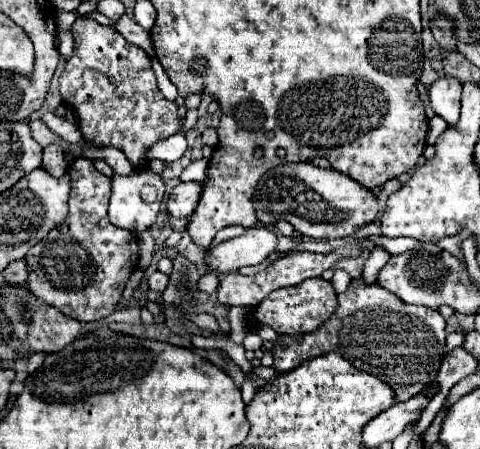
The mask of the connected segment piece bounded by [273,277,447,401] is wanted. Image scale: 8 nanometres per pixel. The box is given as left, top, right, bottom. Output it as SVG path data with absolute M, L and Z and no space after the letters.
M355 277L355 279L351 279L347 291L339 295L337 311L331 315L329 321L325 321L319 327L319 331L315 331L311 335L303 335L299 339L289 337L289 335L281 335L283 343L275 345L273 369L277 373L287 373L287 371L299 367L307 359L335 351L335 353L343 355L347 361L351 361L359 371L365 371L365 373L375 375L377 379L385 381L395 391L397 401L409 401L419 391L423 391L431 381L437 379L441 361L447 353L447 349L445 349L445 325L447 323L439 311L429 309L429 307L409 305L409 303L401 301L399 297L395 297L393 293L389 293L387 289L383 289L379 285L369 285L369 283L365 283L363 277Z

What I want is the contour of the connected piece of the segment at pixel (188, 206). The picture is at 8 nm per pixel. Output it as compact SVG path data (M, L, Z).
M179 183L173 187L173 191L167 197L165 211L175 219L187 219L193 209L197 207L201 197L201 185L199 183Z

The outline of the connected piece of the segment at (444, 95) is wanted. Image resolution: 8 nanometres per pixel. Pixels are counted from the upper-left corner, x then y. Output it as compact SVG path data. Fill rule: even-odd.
M439 79L429 87L431 107L433 111L443 117L449 127L459 121L459 107L461 107L461 83L457 79Z

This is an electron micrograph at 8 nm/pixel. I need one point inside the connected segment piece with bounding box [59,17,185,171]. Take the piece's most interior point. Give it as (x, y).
(109, 84)

